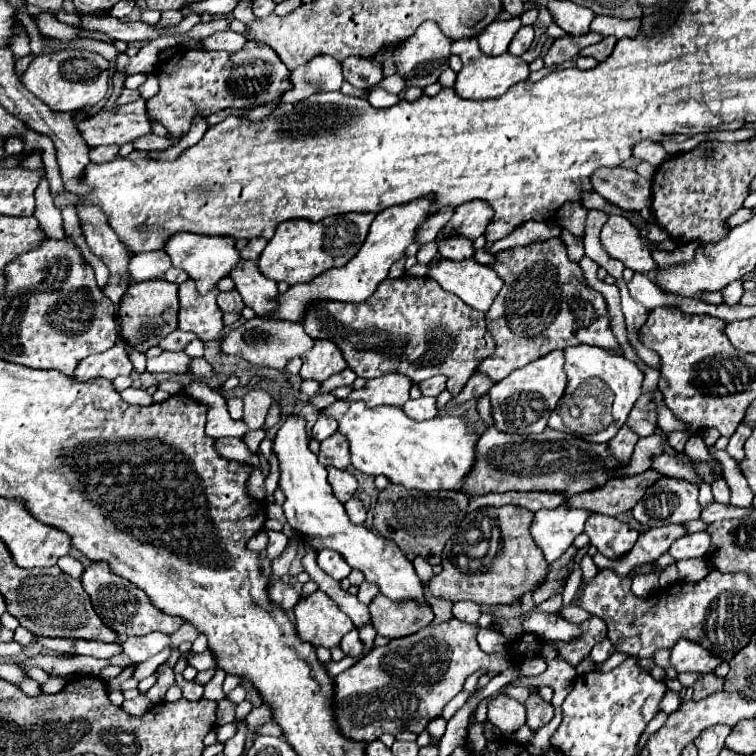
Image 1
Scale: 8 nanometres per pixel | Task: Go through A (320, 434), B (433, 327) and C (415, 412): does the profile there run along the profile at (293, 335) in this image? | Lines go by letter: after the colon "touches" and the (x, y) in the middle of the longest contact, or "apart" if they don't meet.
A: apart
B: touches (306, 332)
C: apart

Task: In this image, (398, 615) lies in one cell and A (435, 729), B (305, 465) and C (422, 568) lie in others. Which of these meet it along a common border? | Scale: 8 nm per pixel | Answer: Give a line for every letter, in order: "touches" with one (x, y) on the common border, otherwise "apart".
A: apart
B: touches (401, 600)
C: apart

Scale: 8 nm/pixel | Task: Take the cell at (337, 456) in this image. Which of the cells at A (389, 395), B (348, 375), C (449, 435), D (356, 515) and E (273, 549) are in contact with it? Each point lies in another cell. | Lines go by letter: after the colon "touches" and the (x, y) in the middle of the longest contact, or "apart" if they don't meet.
A: apart
B: apart
C: touches (348, 444)
D: apart
E: apart

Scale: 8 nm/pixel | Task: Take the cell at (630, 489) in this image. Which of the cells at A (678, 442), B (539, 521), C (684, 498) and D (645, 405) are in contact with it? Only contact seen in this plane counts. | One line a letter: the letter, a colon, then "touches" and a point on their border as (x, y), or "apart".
A: apart
B: touches (579, 507)
C: touches (644, 493)
D: apart

